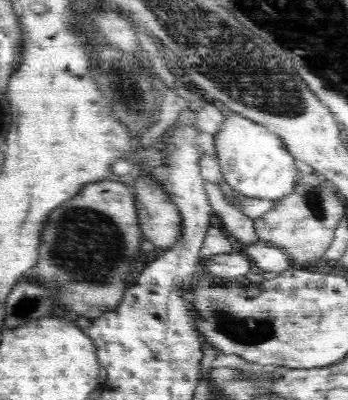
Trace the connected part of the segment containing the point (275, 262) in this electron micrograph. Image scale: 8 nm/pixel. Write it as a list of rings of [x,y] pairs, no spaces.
[[[260,239],[254,245],[243,248],[242,253],[249,257],[263,273],[282,275],[292,266],[289,257],[282,253],[279,247],[262,242]]]

